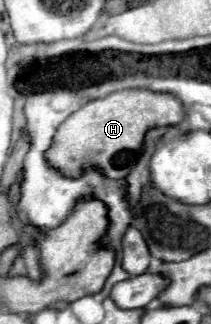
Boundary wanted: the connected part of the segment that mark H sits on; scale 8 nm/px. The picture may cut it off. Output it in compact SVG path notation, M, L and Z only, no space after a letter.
M136 88L118 90L104 98L90 100L70 114L56 130L54 142L46 150L46 162L68 178L80 178L86 170L100 170L100 174L110 180L124 180L140 156L144 132L152 126L180 124L182 118L184 106L172 94Z

